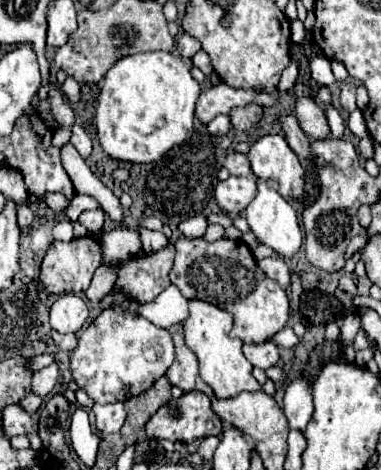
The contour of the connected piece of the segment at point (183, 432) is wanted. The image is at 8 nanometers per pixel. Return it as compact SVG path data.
M187 392L177 400L169 400L165 406L161 406L161 410L157 410L157 414L145 424L145 434L149 438L165 438L171 442L195 442L199 438L205 436L220 436L222 433L222 421L213 412L211 408L211 400L203 394L203 392Z

